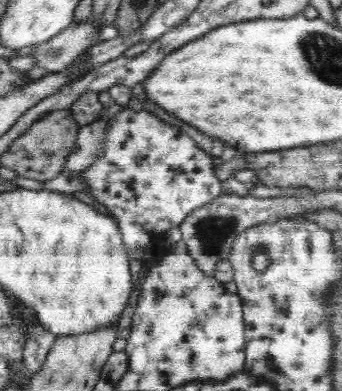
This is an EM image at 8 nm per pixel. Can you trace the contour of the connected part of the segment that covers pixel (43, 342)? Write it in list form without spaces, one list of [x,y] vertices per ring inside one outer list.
[[[36,323],[26,334],[26,344],[23,350],[24,369],[28,374],[37,373],[44,366],[52,345],[57,341],[57,337],[46,332],[45,328]]]

